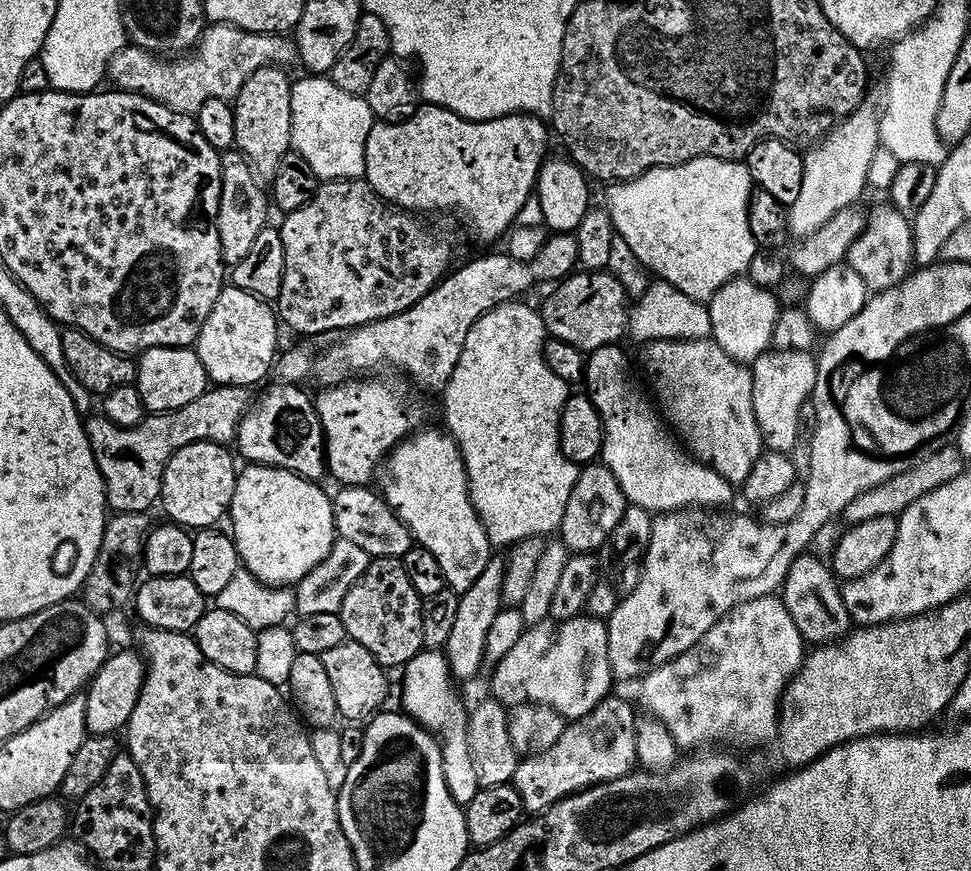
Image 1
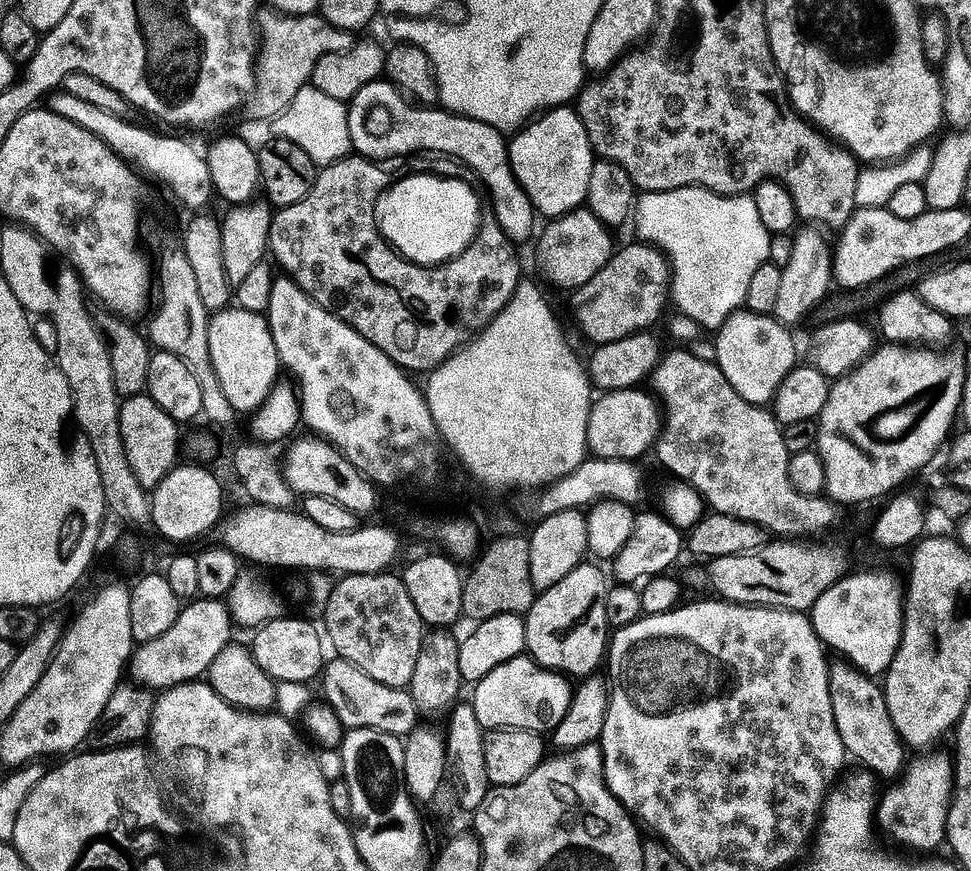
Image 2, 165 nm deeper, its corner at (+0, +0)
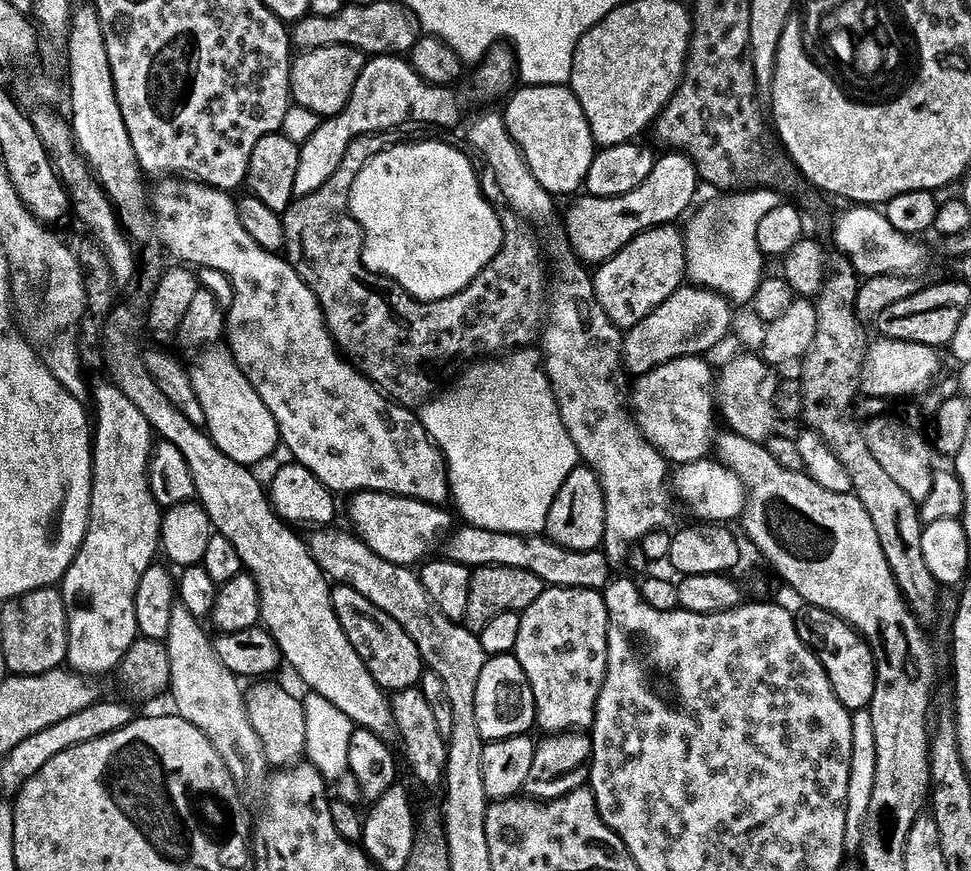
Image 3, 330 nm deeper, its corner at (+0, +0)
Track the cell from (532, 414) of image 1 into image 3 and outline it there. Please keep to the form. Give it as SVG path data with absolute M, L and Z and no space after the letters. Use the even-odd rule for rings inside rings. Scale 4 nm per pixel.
M524 350L500 362L505 362L505 364L497 363L495 365L497 368L477 388L468 388L465 392L452 390L423 405L422 419L424 421L424 428L431 436L432 443L440 447L440 452L444 455L444 461L448 464L448 487L451 497L454 499L454 504L456 500L457 510L468 519L465 521L473 528L481 528L491 532L518 534L519 536L541 535L547 529L550 506L554 506L554 498L558 494L558 490L562 490L562 482L566 482L566 478L570 478L570 474L581 463L580 452L576 448L574 438L568 433L566 416L562 411L562 400L560 404L555 390L552 389L552 380L548 377L547 370L540 368L539 358L531 356L532 354L531 351Z

